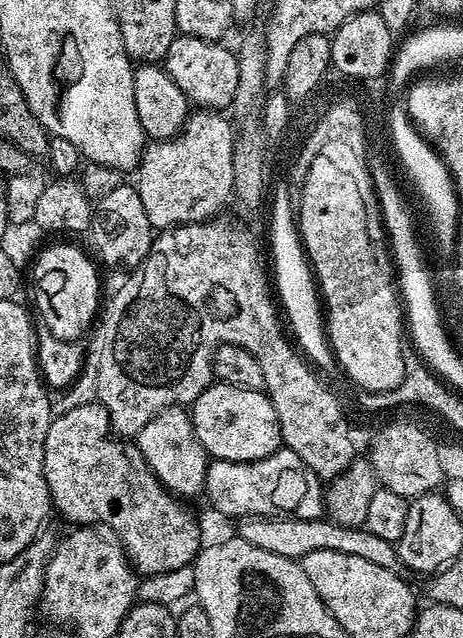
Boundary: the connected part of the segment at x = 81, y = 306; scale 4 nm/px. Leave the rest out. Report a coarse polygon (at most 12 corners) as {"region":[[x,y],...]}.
{"region":[[74,245],[35,260],[34,301],[56,339],[78,341],[98,273]]}

